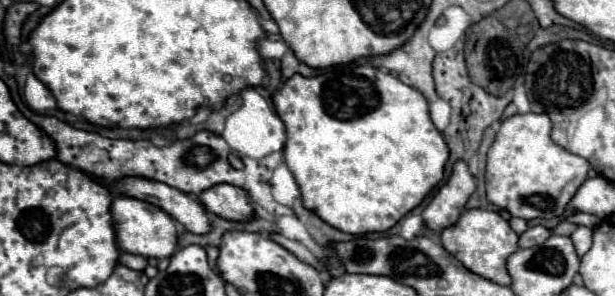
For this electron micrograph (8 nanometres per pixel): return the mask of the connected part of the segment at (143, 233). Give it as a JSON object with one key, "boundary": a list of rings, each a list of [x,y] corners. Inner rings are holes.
{"boundary":[[[118,196],[110,204],[110,216],[116,232],[116,244],[122,252],[140,254],[146,258],[170,258],[178,246],[176,222],[158,206],[140,202],[138,198]]]}

